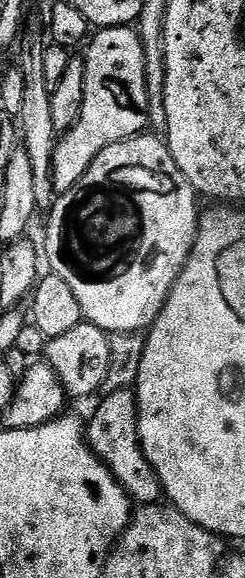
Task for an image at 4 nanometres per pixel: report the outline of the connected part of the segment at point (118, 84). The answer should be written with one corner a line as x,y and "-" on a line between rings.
133,25
99,29
89,39
86,52
84,104
80,108
80,116
74,127
65,131
54,144
50,180
55,195
67,194
76,188
92,160
96,160
104,148
143,133
147,129
146,113
152,109
144,77
144,46
139,31

